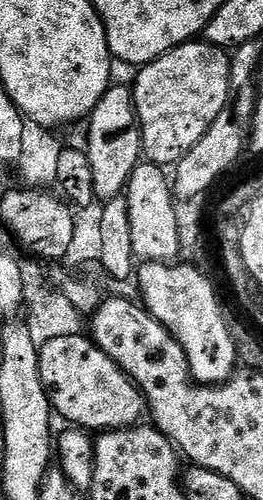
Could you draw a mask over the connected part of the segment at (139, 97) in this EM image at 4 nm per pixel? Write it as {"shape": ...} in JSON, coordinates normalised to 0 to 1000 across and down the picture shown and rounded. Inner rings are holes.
{"shape":[[[734,78],[707,90],[650,98],[544,132],[517,154],[517,170],[498,172],[502,212],[517,216],[517,240],[532,246],[532,286],[540,306],[574,328],[612,334],[665,332],[783,270],[798,246],[829,238],[844,220],[867,216],[867,176],[875,174],[875,114],[833,90],[798,90],[760,78]]]}

